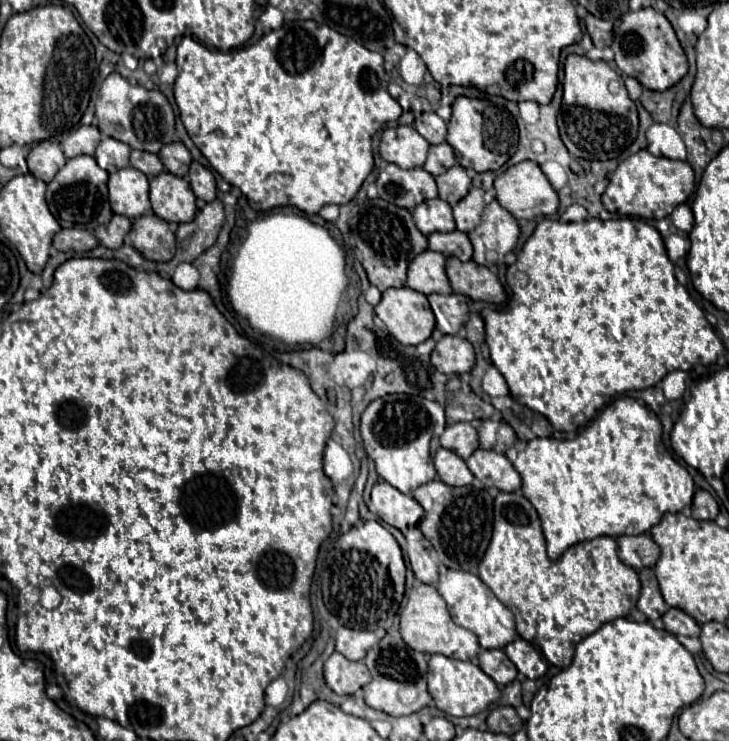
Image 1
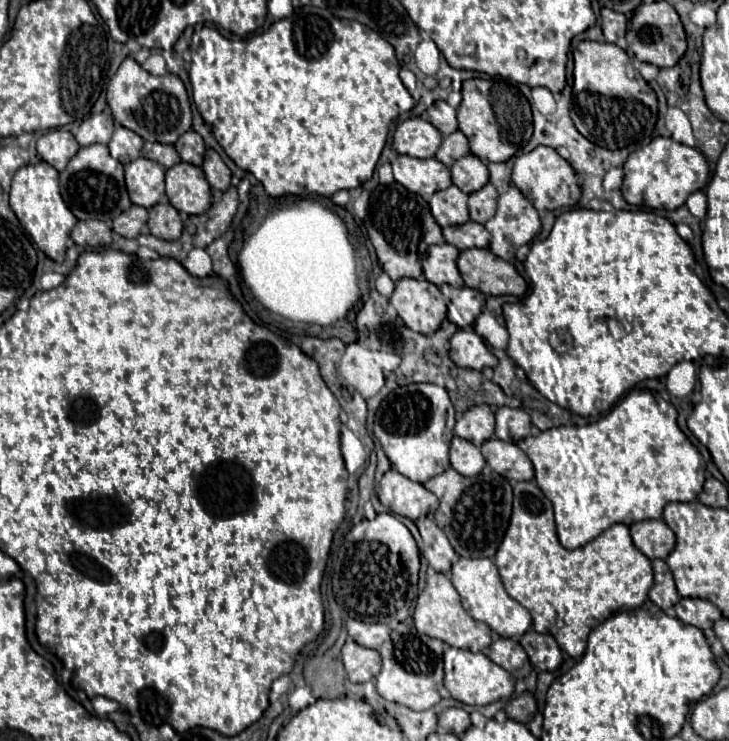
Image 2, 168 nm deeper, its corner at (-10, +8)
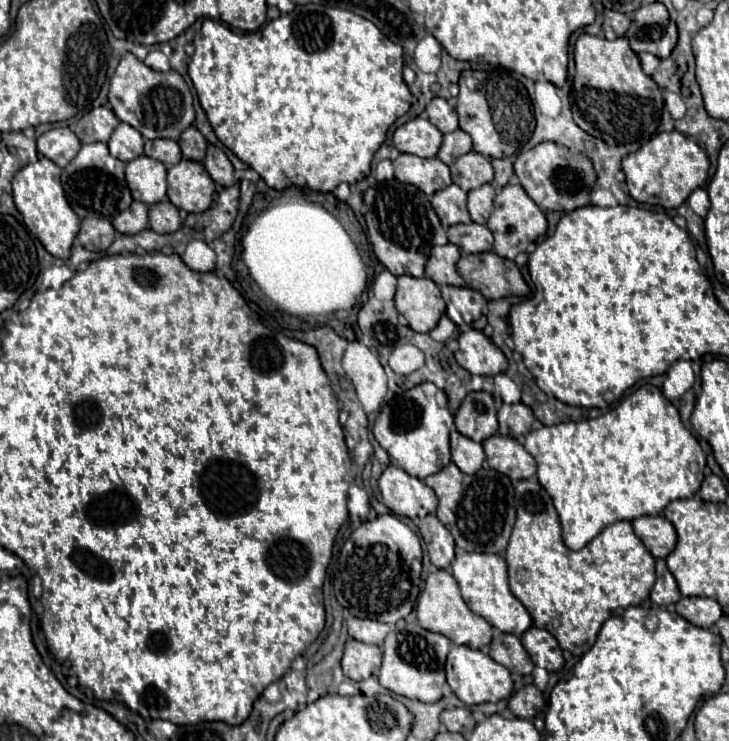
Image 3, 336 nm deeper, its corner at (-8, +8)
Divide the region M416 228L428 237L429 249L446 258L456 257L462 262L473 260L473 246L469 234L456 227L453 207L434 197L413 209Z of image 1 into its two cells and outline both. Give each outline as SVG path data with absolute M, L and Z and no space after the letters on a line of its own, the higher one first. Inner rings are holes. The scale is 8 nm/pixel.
M440 197L422 202L412 212L416 228L426 236L434 232L454 231L457 228L453 207Z
M458 228L449 232L434 232L427 237L430 250L442 253L446 258L454 256L462 262L473 260L473 246L469 234Z

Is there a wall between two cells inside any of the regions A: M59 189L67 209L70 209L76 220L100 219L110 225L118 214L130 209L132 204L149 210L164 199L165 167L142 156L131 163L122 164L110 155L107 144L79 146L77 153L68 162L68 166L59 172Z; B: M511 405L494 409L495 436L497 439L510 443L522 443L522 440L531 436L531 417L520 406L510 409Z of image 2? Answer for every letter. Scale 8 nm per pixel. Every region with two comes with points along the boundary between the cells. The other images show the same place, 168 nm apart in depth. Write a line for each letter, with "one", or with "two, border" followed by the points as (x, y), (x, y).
A: two, border (123, 164), (125, 189), (132, 203)
B: one

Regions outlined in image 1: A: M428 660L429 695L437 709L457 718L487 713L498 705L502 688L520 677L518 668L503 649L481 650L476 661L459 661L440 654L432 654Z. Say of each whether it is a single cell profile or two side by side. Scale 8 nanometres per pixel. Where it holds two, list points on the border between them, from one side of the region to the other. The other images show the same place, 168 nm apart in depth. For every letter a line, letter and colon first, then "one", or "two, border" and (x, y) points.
A: two, border (476, 661), (488, 675), (501, 689)

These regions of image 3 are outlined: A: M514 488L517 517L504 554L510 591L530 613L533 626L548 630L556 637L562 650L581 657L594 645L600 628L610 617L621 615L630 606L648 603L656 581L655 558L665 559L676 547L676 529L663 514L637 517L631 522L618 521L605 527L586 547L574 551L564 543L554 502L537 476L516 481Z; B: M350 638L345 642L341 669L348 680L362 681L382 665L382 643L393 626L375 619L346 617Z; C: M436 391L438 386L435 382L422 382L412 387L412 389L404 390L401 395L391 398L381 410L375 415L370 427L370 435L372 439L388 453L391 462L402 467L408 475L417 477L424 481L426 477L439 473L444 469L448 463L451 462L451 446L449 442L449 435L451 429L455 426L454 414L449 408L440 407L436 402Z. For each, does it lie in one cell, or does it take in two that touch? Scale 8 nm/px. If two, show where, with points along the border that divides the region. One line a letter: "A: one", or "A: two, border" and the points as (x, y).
A: two, border (631, 522), (636, 536), (655, 557)
B: two, border (350, 637), (376, 644), (379, 647)
C: one

